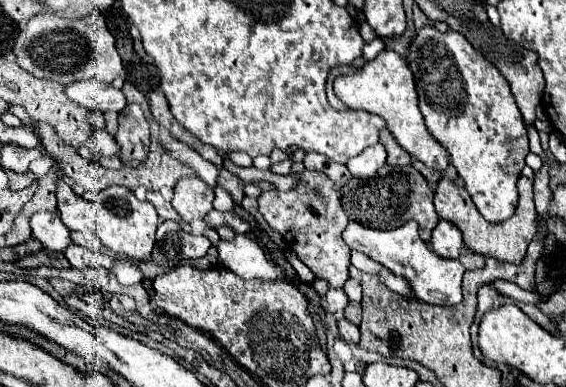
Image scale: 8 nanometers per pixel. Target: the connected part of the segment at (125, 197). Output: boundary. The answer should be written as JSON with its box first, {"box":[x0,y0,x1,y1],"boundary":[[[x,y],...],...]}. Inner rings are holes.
{"box":[63,174,159,261],"boundary":[[[64,174],[64,178],[63,180],[71,187],[71,191],[73,191],[73,193],[75,193],[75,195],[77,195],[77,197],[81,197],[81,199],[85,199],[85,201],[87,201],[87,207],[85,207],[85,217],[83,217],[83,219],[85,219],[85,221],[83,221],[83,227],[81,227],[81,231],[76,231],[76,232],[83,232],[85,230],[95,230],[95,233],[97,233],[97,235],[99,235],[99,239],[101,239],[101,241],[103,241],[103,243],[105,243],[105,245],[107,245],[107,247],[109,247],[109,249],[111,249],[111,251],[115,251],[115,253],[117,253],[117,255],[123,255],[123,257],[129,257],[129,259],[135,259],[135,261],[143,261],[143,259],[149,259],[149,257],[151,257],[151,249],[153,249],[153,245],[155,245],[155,231],[157,231],[157,225],[159,225],[159,219],[157,219],[157,211],[155,211],[155,207],[153,207],[153,205],[151,205],[151,203],[149,203],[149,201],[139,201],[139,199],[137,199],[137,197],[135,197],[135,195],[133,195],[133,191],[129,191],[129,189],[123,189],[123,187],[121,187],[121,185],[113,185],[113,187],[107,187],[107,189],[103,189],[103,191],[99,191],[99,193],[91,193],[91,191],[85,191],[85,190],[89,190],[87,189],[87,187],[83,187],[83,185],[81,185],[81,183],[79,183],[79,181],[75,181],[75,179],[73,179],[73,177],[69,177],[69,175],[65,175]]]}

